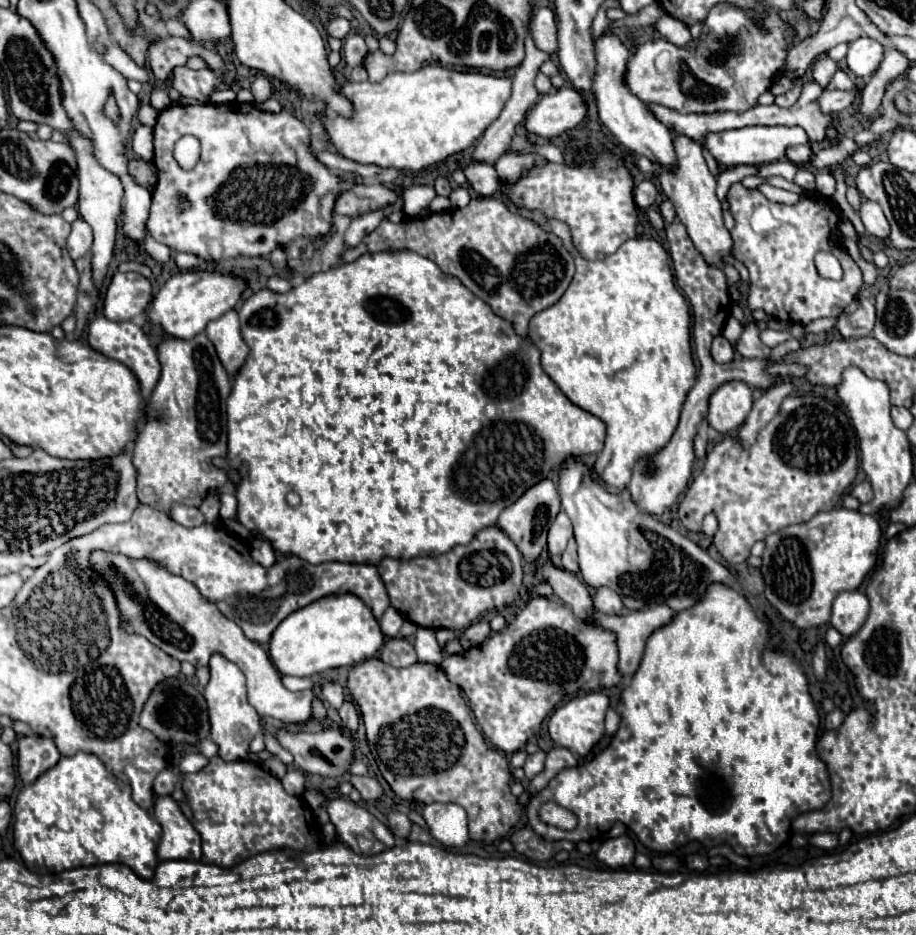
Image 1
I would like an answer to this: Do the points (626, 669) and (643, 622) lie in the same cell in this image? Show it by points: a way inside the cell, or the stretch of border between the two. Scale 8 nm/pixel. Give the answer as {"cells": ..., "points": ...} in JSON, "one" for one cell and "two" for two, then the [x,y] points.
{"cells":"one","points":[[623,665]]}

